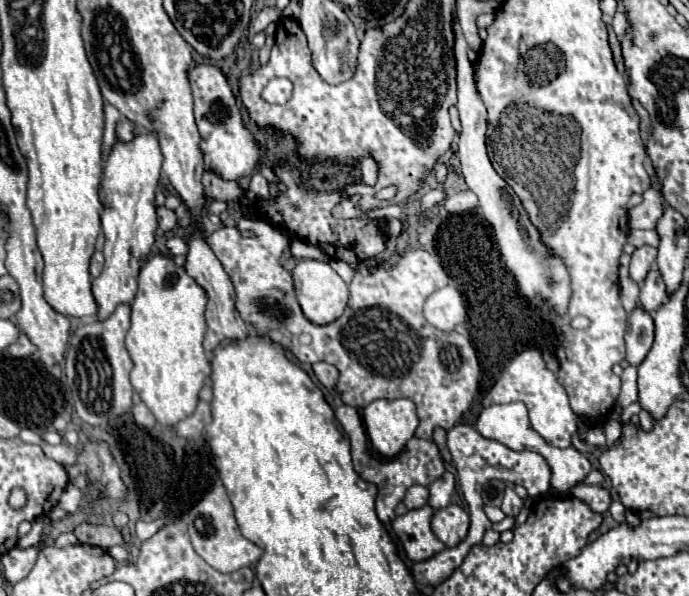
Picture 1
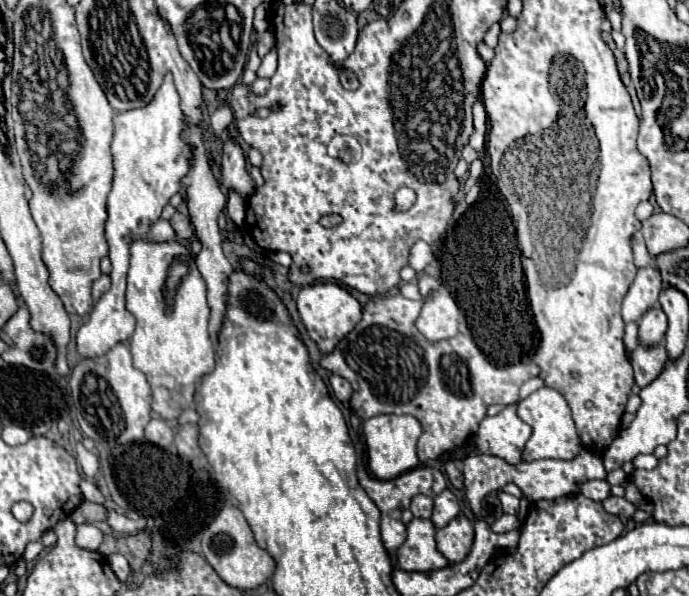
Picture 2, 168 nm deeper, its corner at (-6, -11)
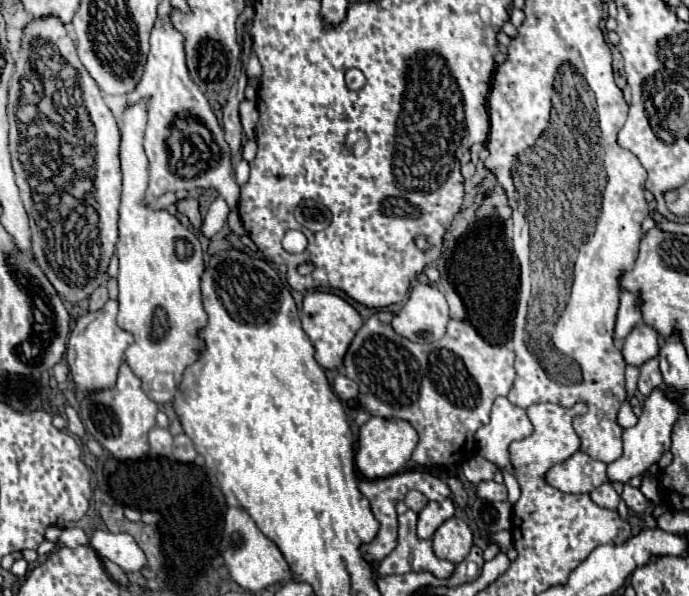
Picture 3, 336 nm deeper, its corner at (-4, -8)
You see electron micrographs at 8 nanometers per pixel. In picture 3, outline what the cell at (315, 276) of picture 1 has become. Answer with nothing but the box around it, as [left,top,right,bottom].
[300,290,362,370]

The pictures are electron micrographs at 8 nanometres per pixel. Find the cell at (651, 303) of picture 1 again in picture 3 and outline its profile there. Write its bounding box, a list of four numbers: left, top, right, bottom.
[622,324,660,366]

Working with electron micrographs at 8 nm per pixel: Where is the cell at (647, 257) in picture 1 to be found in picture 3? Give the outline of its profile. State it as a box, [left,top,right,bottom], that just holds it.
[616,290,642,348]

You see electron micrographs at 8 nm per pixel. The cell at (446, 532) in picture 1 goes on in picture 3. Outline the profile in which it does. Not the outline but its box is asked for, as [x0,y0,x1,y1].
[432,516,474,564]

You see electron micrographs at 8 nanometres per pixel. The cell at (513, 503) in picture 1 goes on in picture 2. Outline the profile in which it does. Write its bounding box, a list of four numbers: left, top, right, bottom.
[498,491,518,515]

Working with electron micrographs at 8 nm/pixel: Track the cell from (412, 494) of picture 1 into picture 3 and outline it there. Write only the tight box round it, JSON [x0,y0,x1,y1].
[404,490,428,512]

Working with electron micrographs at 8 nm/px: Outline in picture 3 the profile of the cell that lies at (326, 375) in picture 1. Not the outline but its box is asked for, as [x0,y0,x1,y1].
[334,374,358,400]

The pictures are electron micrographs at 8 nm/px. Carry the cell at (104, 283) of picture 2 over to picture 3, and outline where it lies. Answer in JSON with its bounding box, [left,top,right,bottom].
[90,284,108,310]

